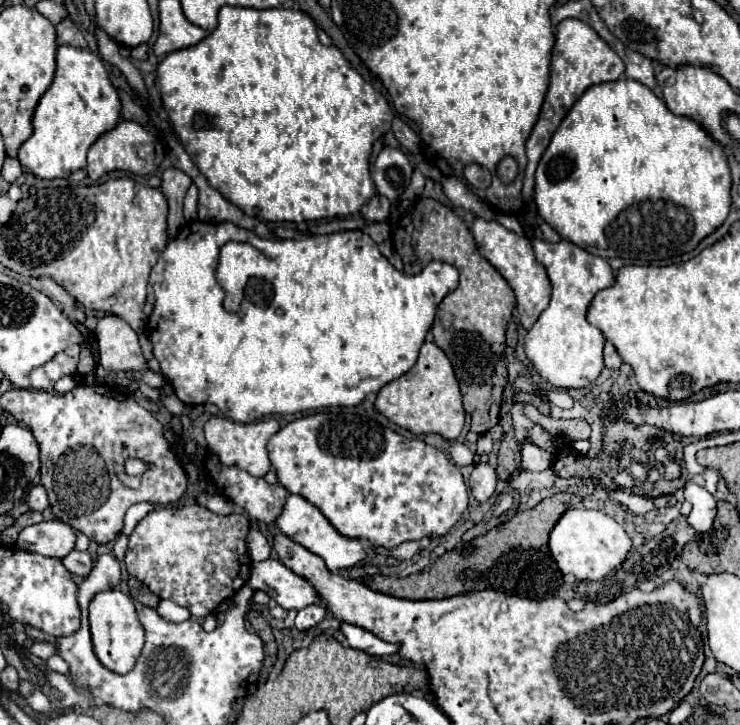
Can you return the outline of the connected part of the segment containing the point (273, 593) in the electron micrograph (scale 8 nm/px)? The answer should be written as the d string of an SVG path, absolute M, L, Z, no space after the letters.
M262 560L252 566L248 584L254 590L266 592L286 610L302 610L310 604L320 604L322 598L316 588L286 568L280 560Z

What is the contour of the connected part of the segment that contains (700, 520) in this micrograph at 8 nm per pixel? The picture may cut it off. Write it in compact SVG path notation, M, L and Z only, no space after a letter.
M690 484L684 488L684 496L688 502L692 502L692 512L688 514L688 524L696 530L696 534L706 534L712 530L712 524L716 520L716 498L706 492L702 486Z

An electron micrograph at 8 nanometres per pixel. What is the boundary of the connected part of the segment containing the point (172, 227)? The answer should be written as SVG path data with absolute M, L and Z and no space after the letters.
M166 168L162 172L162 192L166 194L168 204L170 204L170 214L168 214L168 234L170 234L170 238L174 238L178 234L180 226L184 224L182 200L186 196L186 190L190 188L190 184L192 184L190 176L186 176L178 168Z

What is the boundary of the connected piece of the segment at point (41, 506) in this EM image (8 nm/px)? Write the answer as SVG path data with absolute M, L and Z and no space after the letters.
M34 486L34 488L30 490L30 496L28 496L26 502L28 502L28 508L30 508L30 510L38 510L38 512L46 510L46 508L48 508L46 490L44 490L42 486Z

